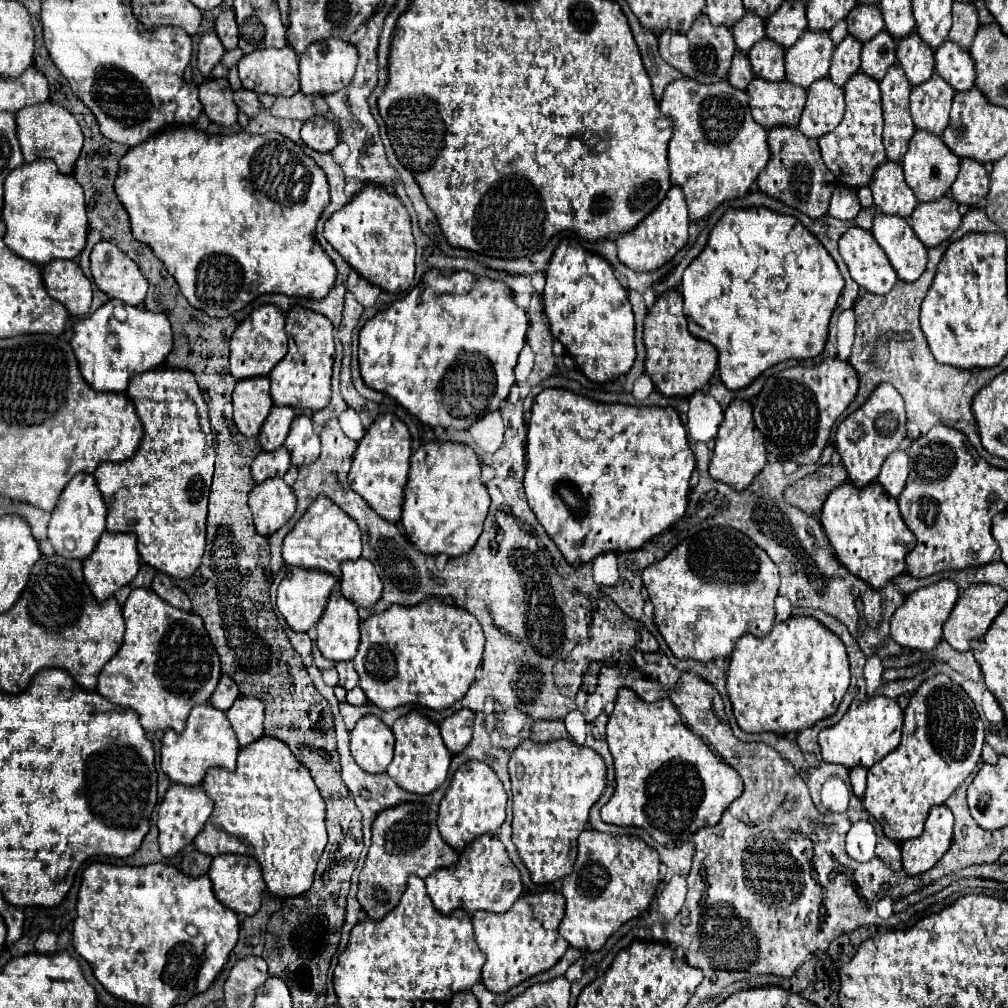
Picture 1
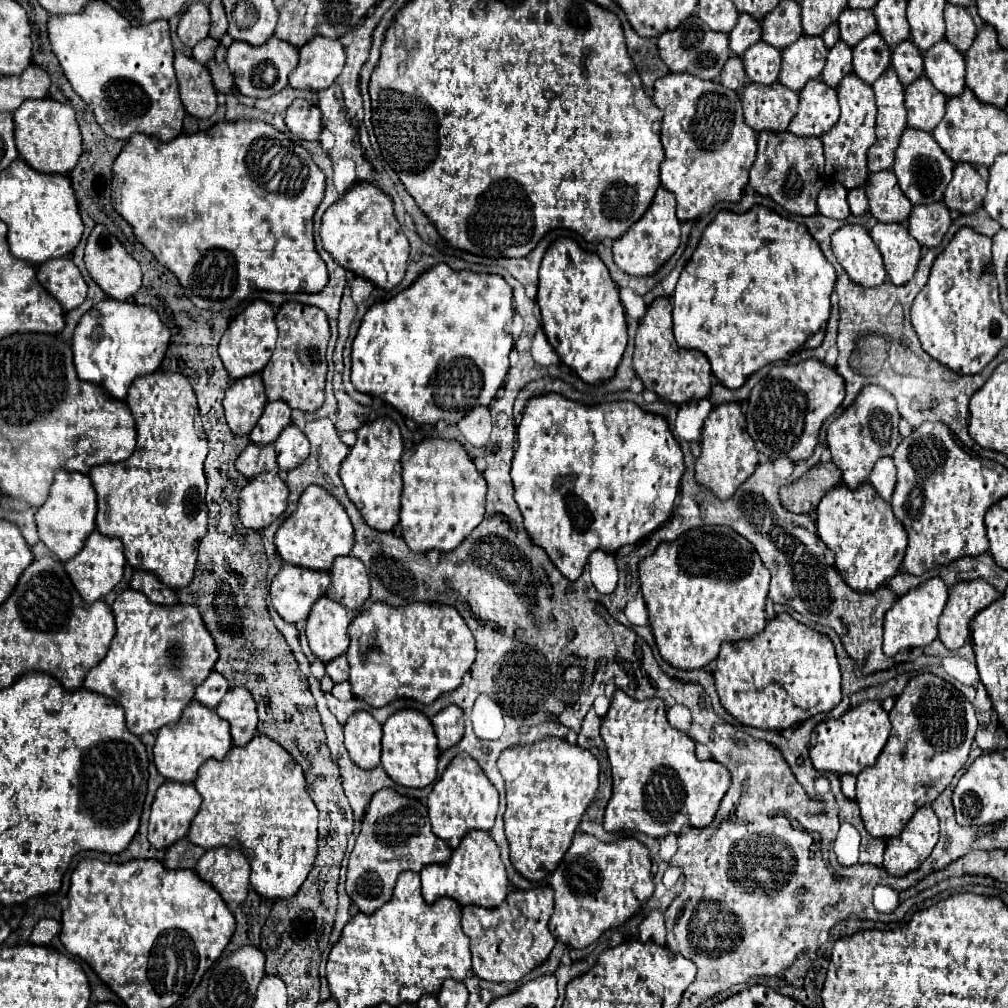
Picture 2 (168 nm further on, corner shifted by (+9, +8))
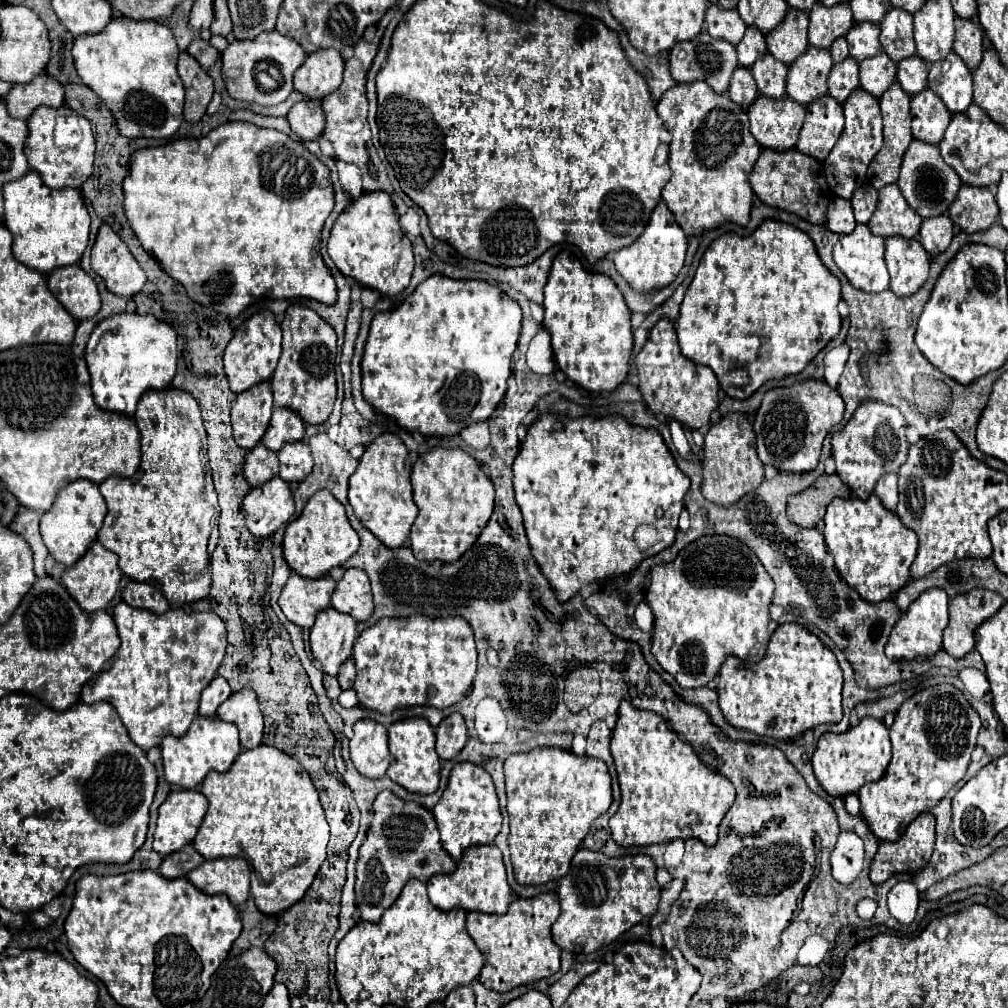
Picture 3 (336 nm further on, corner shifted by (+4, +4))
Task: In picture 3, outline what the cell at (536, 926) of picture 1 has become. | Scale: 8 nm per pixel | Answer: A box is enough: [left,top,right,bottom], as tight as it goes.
[467,892,561,992]

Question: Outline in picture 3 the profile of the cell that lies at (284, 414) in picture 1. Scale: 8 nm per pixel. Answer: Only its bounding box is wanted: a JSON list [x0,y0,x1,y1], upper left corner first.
[261,408,305,452]

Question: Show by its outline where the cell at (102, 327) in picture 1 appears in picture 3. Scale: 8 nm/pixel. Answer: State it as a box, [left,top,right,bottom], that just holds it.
[85,314,177,414]

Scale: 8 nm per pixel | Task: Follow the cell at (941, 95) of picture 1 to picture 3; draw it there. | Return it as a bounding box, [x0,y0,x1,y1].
[911,88,951,144]

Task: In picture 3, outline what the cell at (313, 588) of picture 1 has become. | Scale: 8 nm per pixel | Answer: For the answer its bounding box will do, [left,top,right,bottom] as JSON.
[279,574,337,630]

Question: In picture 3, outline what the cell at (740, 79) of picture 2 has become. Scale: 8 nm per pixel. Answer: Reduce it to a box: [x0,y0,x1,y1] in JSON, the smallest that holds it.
[729,66,757,106]

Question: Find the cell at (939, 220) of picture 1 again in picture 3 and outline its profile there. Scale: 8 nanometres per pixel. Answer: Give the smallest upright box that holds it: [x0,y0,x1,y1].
[919,214,953,256]

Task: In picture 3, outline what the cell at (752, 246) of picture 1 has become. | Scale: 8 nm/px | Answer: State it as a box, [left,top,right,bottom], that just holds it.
[675,218,839,400]

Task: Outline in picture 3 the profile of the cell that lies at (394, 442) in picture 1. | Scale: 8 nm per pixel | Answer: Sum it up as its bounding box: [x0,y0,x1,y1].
[349,432,417,548]

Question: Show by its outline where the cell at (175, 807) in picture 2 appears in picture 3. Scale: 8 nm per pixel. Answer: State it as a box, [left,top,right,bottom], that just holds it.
[153,788,207,856]

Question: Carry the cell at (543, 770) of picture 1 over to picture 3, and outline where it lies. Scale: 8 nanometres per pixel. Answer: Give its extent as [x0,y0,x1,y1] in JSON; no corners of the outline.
[505,748,611,884]

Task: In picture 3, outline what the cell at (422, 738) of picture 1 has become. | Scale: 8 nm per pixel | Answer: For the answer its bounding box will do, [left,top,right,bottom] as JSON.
[387,718,439,794]

